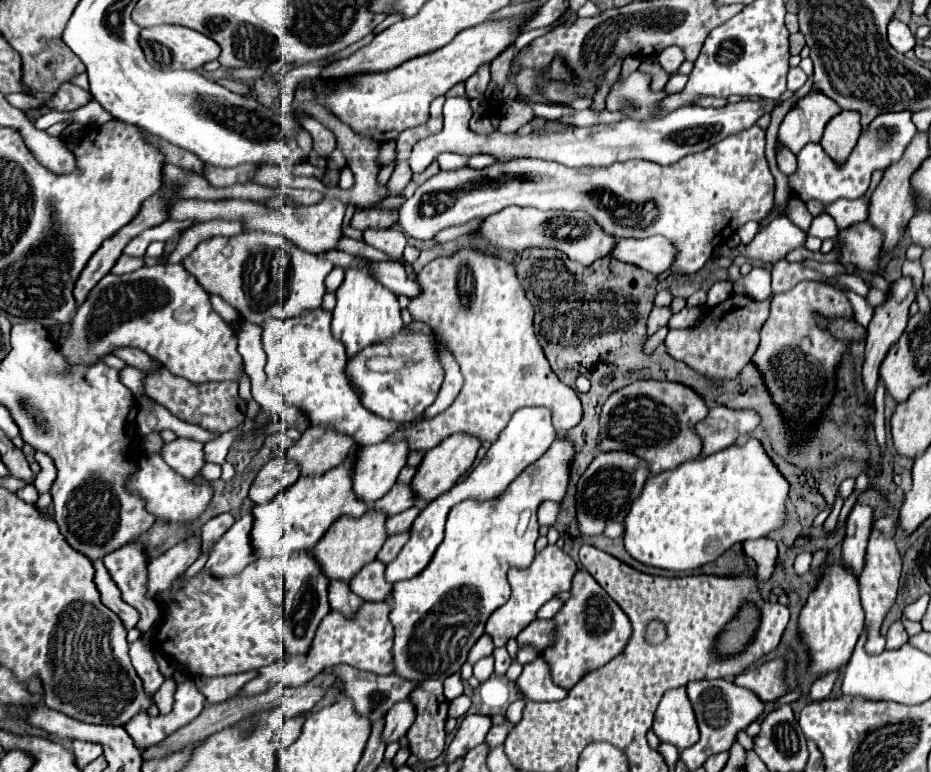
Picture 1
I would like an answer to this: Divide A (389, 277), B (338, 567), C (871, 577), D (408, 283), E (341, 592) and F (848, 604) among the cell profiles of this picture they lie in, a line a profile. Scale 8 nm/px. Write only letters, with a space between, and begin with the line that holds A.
A D
B
C
E
F

